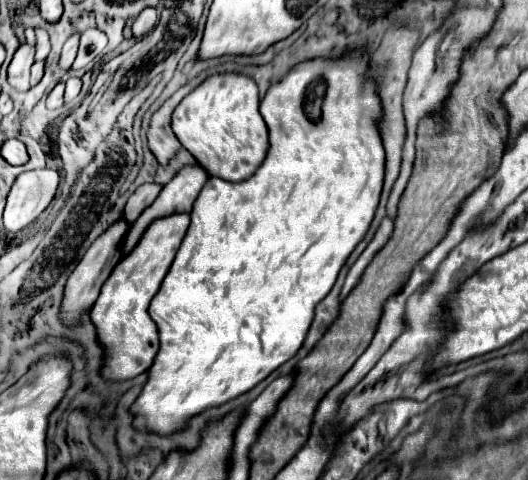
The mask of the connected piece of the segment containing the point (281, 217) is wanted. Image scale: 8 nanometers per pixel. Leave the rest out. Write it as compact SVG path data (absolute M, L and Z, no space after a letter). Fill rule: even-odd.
M347 50L341 58L311 58L295 64L289 74L279 80L277 84L269 86L261 100L261 116L269 124L269 152L263 160L263 164L257 168L257 172L243 180L243 182L229 182L223 178L209 178L209 182L203 186L197 202L193 204L191 210L191 226L181 242L181 248L177 250L177 256L163 280L161 290L151 302L149 314L159 326L159 352L155 356L155 362L149 370L149 380L137 398L137 402L131 406L135 414L135 426L141 430L153 430L155 434L173 434L181 428L185 428L187 420L211 406L219 406L231 398L237 398L241 392L251 390L255 384L259 384L263 378L267 378L275 368L279 368L283 362L293 358L297 350L301 348L305 334L309 330L309 324L313 320L313 310L315 306L329 294L333 288L337 274L349 254L355 250L355 246L365 238L383 190L383 178L385 178L385 148L381 140L381 130L379 130L379 120L383 116L383 106L381 98L377 94L377 82L371 80L369 74L369 56L367 52L361 50ZM313 96L323 96L321 104L321 116L317 122L313 122L307 112L305 112L305 100L311 100Z

